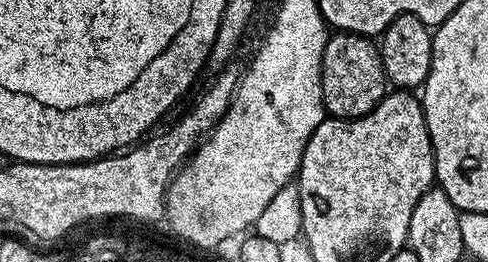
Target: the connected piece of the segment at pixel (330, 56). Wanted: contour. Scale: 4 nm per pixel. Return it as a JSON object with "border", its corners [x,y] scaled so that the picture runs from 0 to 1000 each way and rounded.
{"border":[[[686,122],[670,137],[660,214],[660,405],[680,447],[715,454],[754,439],[795,351],[777,176],[734,126]]]}

